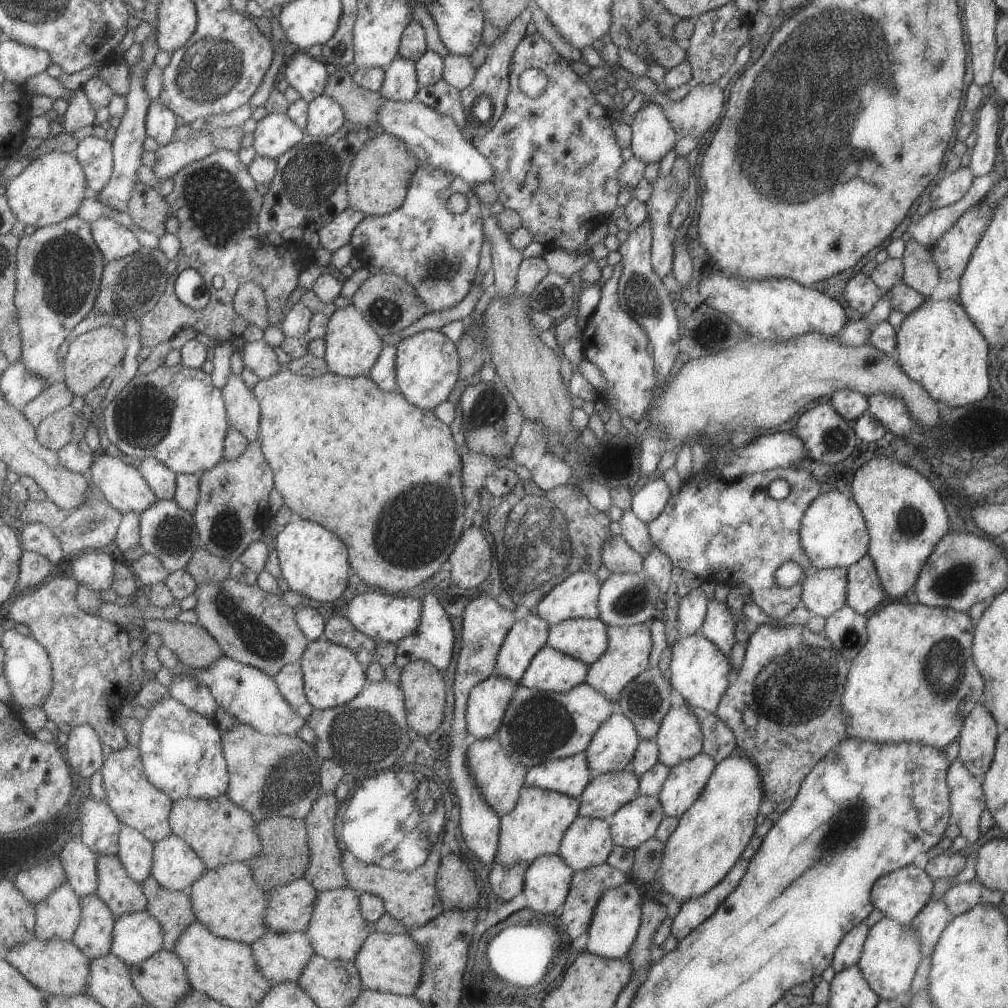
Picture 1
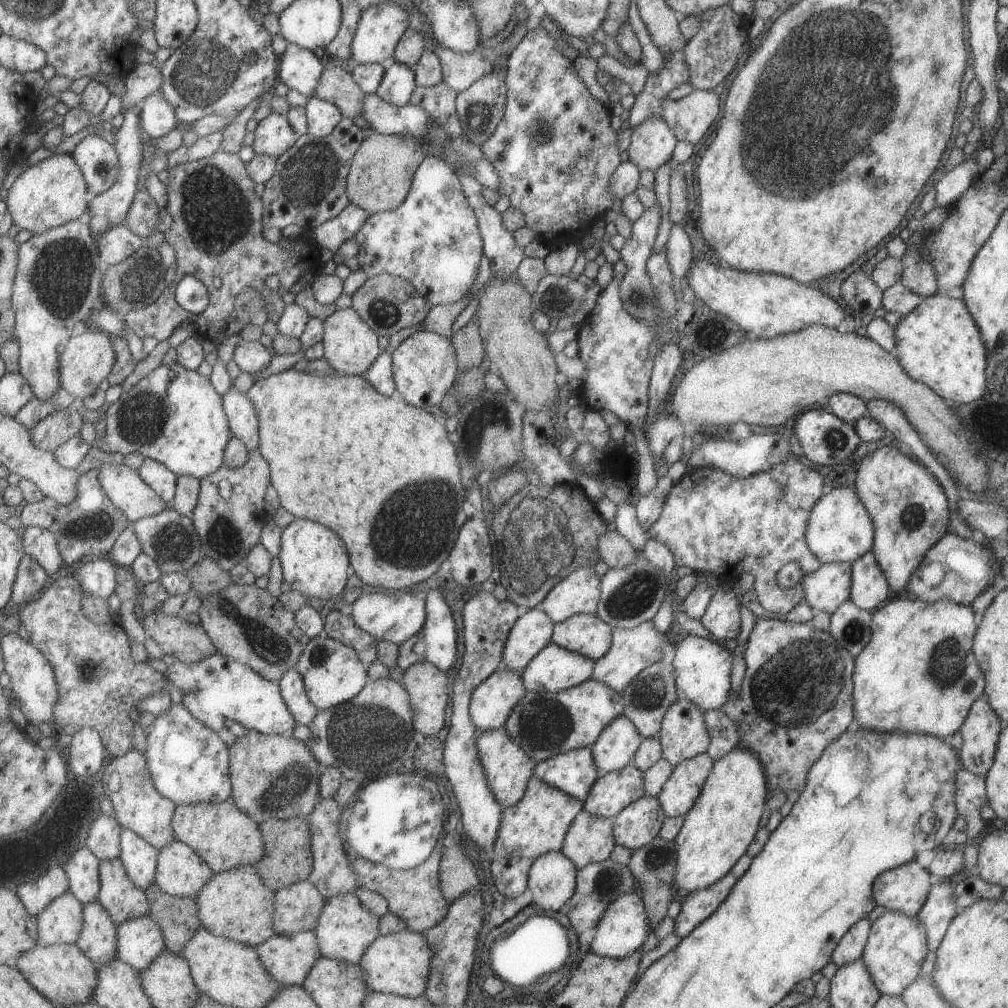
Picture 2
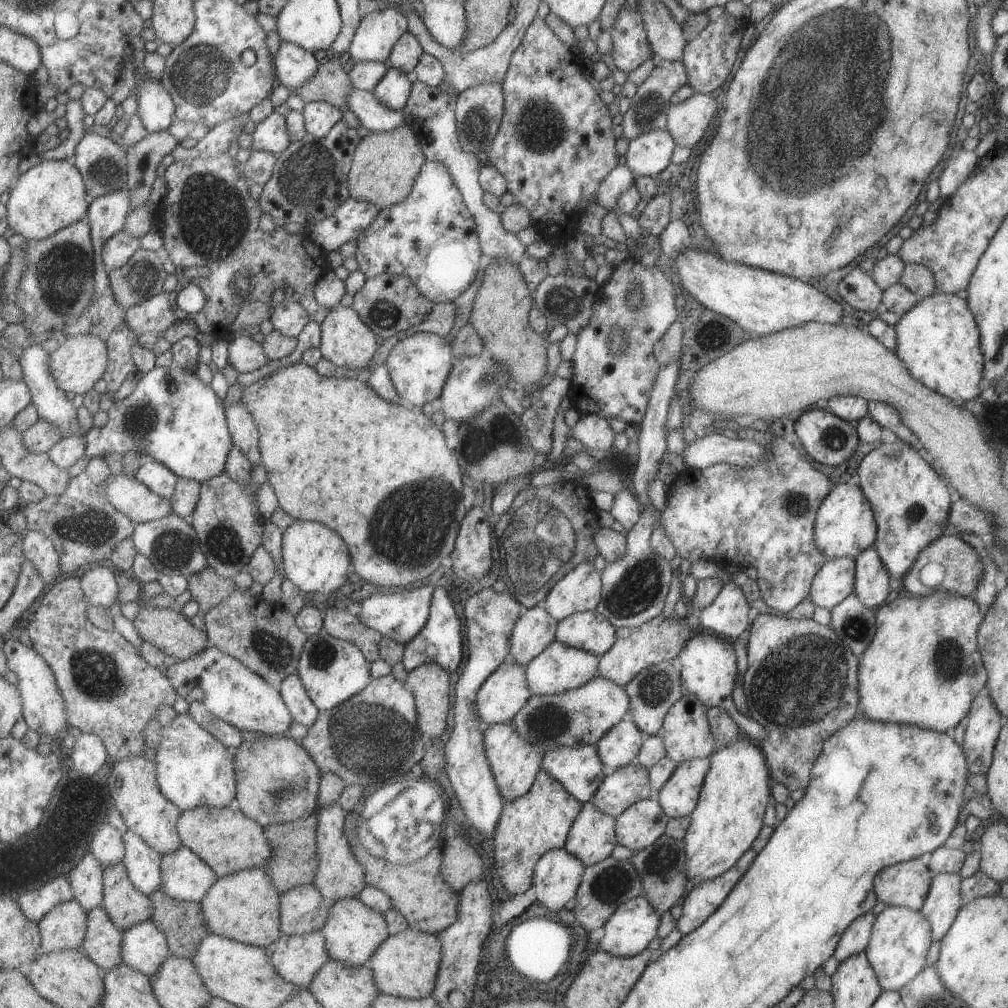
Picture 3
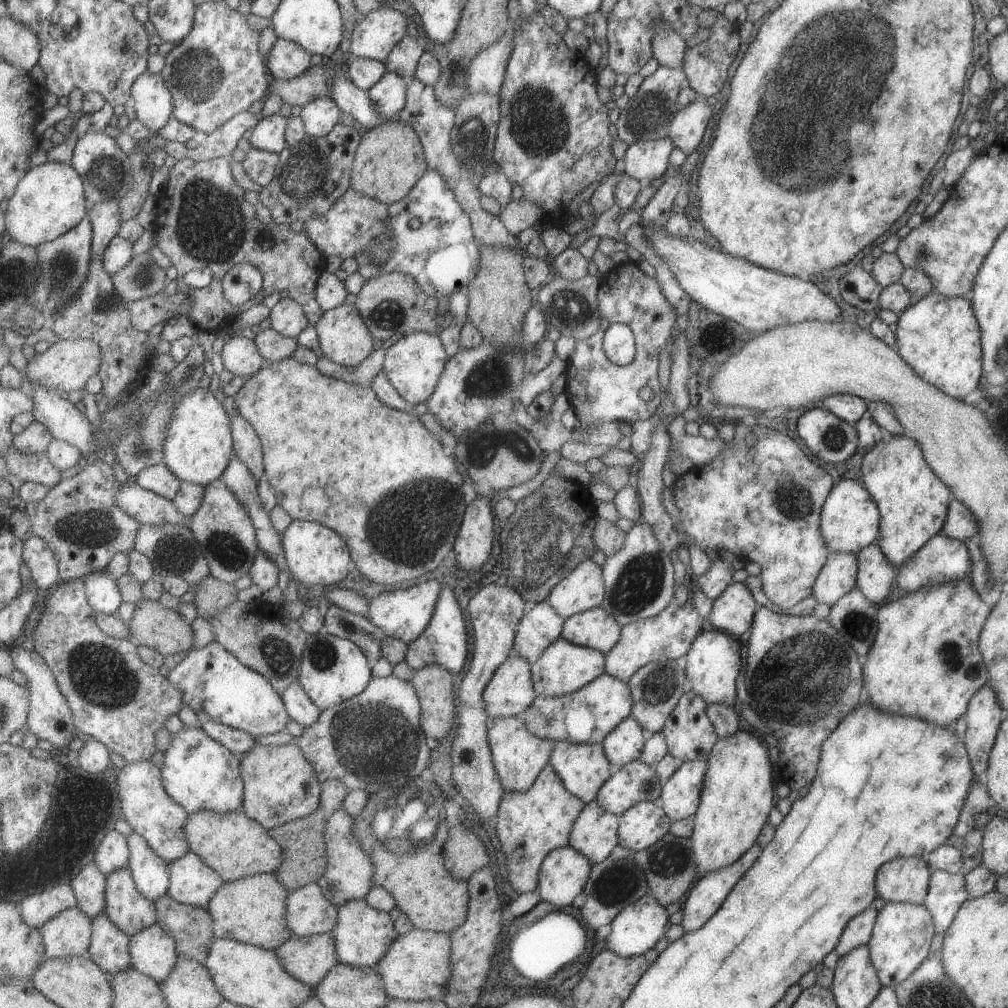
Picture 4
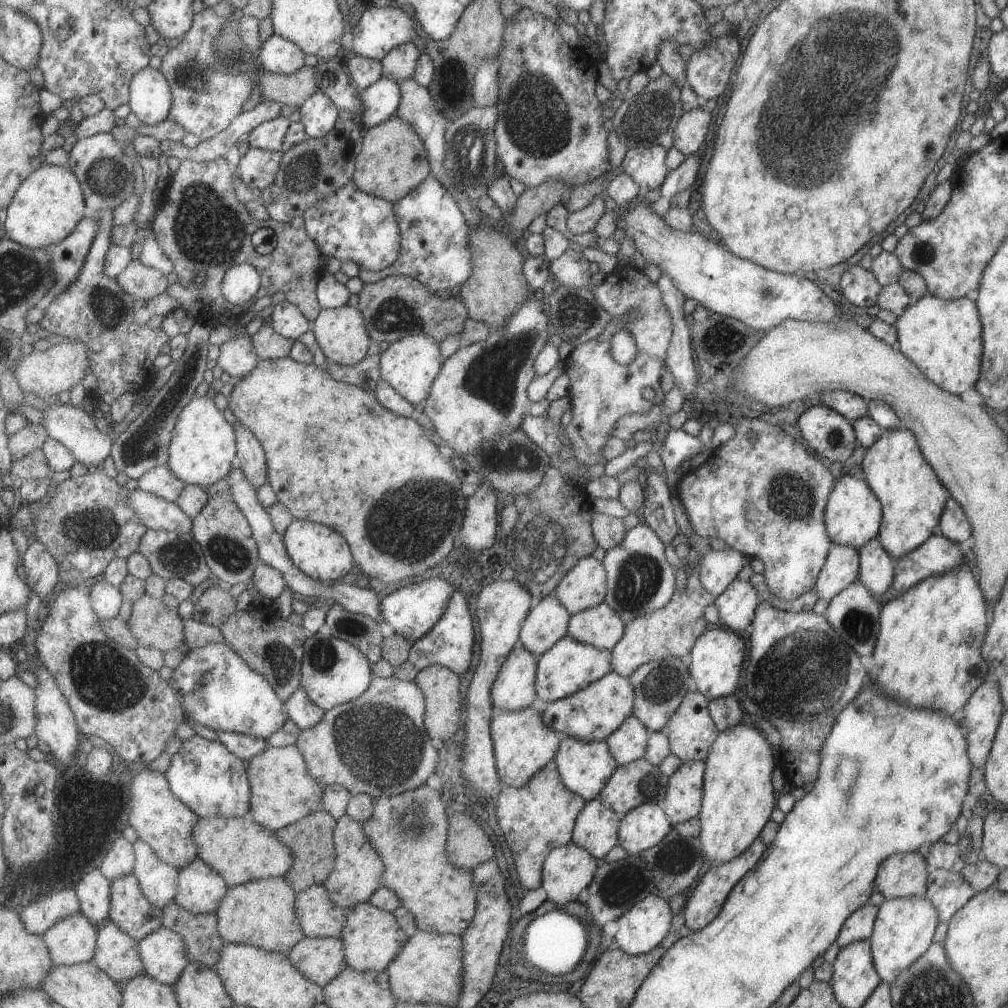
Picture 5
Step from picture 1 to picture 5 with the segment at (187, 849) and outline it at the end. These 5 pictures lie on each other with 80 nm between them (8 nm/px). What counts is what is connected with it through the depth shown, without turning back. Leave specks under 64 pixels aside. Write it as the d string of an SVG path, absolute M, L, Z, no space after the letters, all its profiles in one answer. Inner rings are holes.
M199 857L180 870L176 901L193 915L216 914L229 889L225 877Z

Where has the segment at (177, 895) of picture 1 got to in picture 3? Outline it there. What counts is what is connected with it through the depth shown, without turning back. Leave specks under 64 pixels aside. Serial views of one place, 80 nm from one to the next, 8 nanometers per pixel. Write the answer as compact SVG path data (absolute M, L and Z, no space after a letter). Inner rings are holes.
M162 888L153 893L155 924L168 936L173 954L193 960L198 953L201 941L209 934L210 928L201 903L182 901L166 893Z

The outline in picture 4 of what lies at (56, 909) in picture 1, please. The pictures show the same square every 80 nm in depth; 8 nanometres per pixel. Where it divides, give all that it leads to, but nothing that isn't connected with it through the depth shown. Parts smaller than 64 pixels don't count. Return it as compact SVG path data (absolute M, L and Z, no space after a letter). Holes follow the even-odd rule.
M77 907L63 911L40 928L49 959L89 956L92 946L93 918Z

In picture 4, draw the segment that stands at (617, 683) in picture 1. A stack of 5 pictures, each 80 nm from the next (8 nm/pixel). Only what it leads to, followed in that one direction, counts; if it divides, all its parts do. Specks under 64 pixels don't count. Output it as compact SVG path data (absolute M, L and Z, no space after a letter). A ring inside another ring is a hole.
M691 590L689 592L689 600L684 605L680 605L677 600L673 598L673 600L655 616L634 620L628 625L623 625L620 628L619 640L613 645L611 650L605 653L604 672L627 682L629 677L644 664L657 661L676 660L679 656L686 654L693 639L701 632L701 622L704 621L693 607L690 596L692 596Z

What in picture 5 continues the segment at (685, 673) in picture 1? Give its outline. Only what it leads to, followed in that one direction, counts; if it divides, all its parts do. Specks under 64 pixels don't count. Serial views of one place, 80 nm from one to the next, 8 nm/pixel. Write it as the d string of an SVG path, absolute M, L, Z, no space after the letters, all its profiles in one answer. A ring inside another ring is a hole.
M710 626L701 633L689 651L688 671L693 678L696 690L707 700L721 698L741 691L743 666L747 657L747 642L741 639L741 634L731 631L723 626Z

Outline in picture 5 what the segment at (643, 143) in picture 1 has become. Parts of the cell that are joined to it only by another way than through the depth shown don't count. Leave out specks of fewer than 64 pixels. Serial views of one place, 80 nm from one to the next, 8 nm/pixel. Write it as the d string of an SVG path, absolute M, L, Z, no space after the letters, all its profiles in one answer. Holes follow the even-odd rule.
M654 144L627 149L620 164L622 171L643 190L658 189L669 171L665 166L666 152L665 148Z

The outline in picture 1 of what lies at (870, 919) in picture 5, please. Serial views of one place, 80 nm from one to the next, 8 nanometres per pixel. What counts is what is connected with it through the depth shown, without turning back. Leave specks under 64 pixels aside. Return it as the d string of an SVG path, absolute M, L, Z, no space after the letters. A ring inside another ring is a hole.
M862 921L860 924L857 924L857 927L851 928L851 930L841 938L839 945L835 947L835 953L832 958L831 968L833 968L835 974L841 972L842 969L857 965L867 934L868 927Z

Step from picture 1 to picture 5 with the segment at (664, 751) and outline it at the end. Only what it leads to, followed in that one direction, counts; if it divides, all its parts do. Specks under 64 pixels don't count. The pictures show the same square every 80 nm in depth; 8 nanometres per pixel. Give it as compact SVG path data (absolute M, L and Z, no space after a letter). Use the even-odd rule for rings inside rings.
M699 691L688 692L670 716L664 730L670 752L683 762L701 761L707 758L709 747L716 739L718 730L708 713L708 700Z

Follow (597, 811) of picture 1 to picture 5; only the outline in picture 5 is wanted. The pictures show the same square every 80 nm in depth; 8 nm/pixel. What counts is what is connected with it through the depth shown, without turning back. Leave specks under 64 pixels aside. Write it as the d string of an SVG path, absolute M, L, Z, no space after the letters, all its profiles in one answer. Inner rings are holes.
M644 758L617 765L598 794L600 801L619 816L649 801L660 804L668 781L658 766Z

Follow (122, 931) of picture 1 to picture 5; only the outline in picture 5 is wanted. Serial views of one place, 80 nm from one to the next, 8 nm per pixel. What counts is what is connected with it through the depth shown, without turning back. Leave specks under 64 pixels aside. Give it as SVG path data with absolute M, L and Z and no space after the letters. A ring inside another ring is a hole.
M163 926L139 941L145 972L162 983L174 986L188 967L184 936Z

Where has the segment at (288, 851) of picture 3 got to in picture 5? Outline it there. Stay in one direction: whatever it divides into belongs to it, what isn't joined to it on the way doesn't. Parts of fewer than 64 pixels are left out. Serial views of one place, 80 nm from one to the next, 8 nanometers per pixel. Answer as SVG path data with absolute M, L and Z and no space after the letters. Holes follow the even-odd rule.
M325 810L314 812L303 820L282 828L276 835L293 852L295 864L285 878L296 888L298 893L306 891L313 885L324 884L332 875L337 862L336 828L338 819Z

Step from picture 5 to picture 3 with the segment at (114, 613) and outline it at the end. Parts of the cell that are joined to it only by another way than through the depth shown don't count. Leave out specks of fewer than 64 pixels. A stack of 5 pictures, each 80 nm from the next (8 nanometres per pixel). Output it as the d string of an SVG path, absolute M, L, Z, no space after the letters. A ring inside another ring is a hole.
M95 564L85 569L81 576L82 587L89 602L108 609L113 604L120 604L120 588L116 579L116 571L110 564Z

